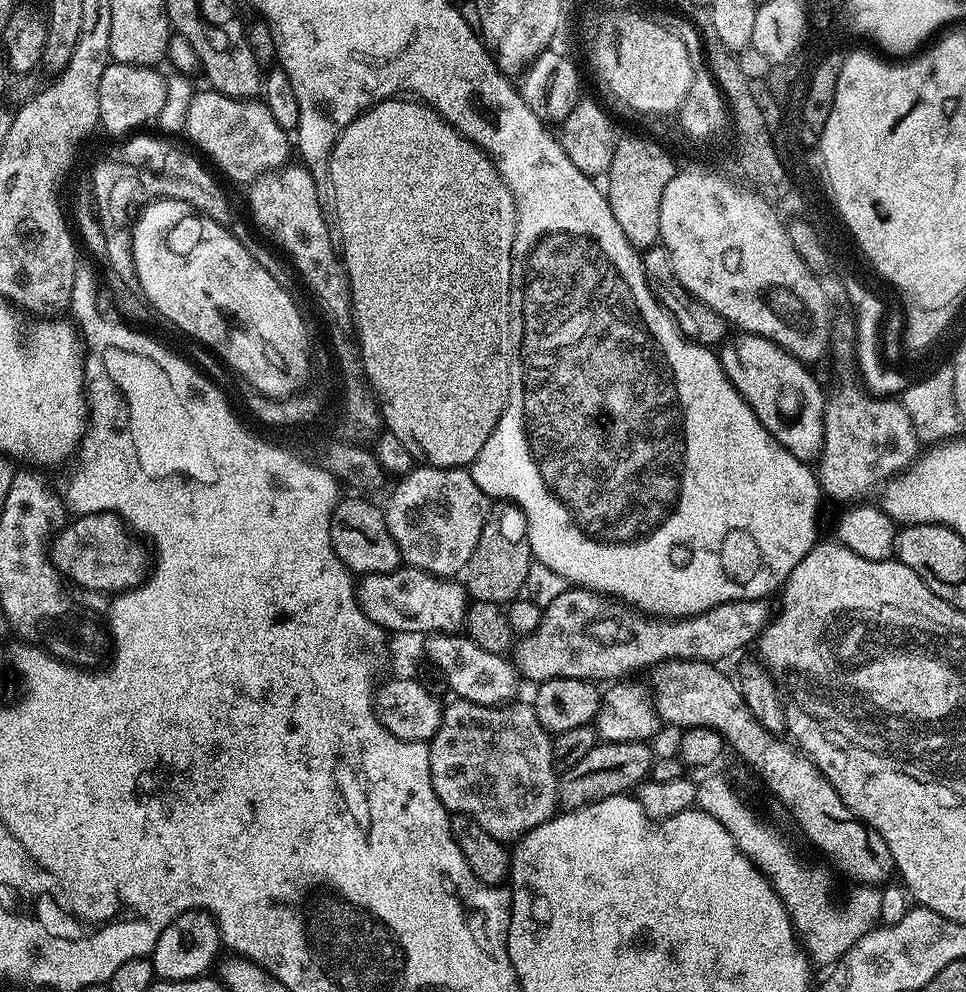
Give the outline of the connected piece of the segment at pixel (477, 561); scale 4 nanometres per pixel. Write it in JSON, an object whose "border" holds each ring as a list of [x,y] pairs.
{"border":[[[508,506],[505,512],[500,512],[497,516],[495,513],[482,534],[478,534],[478,546],[474,546],[474,554],[470,554],[470,562],[466,562],[462,573],[464,590],[472,600],[507,605],[508,601],[517,599],[525,591],[527,571],[533,561],[524,514],[519,508]]]}

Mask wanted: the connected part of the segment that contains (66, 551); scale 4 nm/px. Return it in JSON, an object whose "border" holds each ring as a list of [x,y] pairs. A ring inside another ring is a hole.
{"border":[[[91,512],[85,516],[77,515],[69,519],[64,527],[57,531],[50,544],[52,563],[56,565],[62,576],[73,585],[81,584],[92,592],[112,592],[119,594],[127,592],[129,588],[137,588],[143,584],[150,572],[150,552],[139,535],[133,534],[130,528],[114,512]]]}

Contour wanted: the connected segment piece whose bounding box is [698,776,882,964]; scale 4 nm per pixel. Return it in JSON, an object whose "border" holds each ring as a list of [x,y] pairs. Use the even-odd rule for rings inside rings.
{"border":[[[708,776],[698,784],[699,811],[710,814],[726,826],[740,851],[767,876],[780,901],[788,908],[792,926],[796,929],[807,955],[820,964],[835,962],[867,932],[880,924],[881,889],[876,886],[852,886],[841,900],[832,897],[832,884],[822,869],[812,869],[780,832],[756,817],[756,812],[732,789],[724,776]]]}

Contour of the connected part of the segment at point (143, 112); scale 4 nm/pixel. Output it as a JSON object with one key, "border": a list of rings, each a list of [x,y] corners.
{"border":[[[109,63],[107,70],[102,74],[102,82],[98,82],[98,106],[100,107],[99,127],[105,128],[112,138],[124,138],[129,134],[135,133],[137,130],[143,129],[143,124],[148,124],[157,119],[160,110],[166,102],[166,94],[168,93],[168,80],[160,77],[156,73],[155,67],[143,68],[142,66],[134,66],[133,64]]]}

